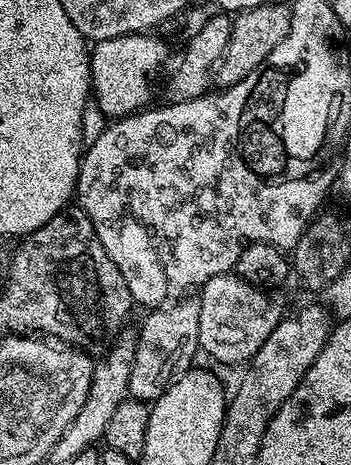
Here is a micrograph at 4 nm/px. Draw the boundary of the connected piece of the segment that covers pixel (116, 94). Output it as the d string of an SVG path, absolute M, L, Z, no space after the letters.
M152 31L131 33L125 37L115 37L105 41L97 41L91 46L92 59L92 91L94 105L108 119L127 117L145 107L151 106L152 85L148 77L152 77L164 65L168 57L168 49L164 41Z

